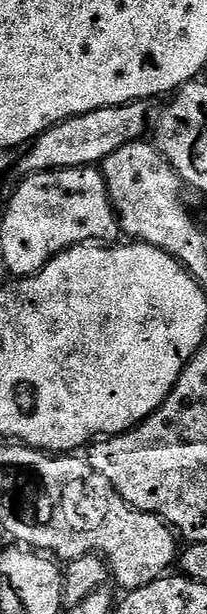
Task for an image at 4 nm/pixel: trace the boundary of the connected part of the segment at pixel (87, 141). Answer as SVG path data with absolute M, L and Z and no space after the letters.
M133 101L129 105L101 107L97 111L89 111L85 115L70 117L49 127L40 137L36 137L34 141L30 142L29 148L26 150L28 153L21 157L24 169L22 172L30 175L32 173L48 173L51 169L86 169L98 166L109 155L113 155L113 151L117 151L117 147L123 147L125 143L130 141L140 140L146 134L143 133L146 129L148 132L147 107L149 107L147 101Z

